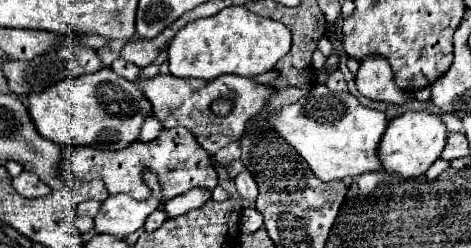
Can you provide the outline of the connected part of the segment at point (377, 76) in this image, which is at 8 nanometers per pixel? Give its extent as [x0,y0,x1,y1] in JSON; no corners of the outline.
[355,55,411,105]

